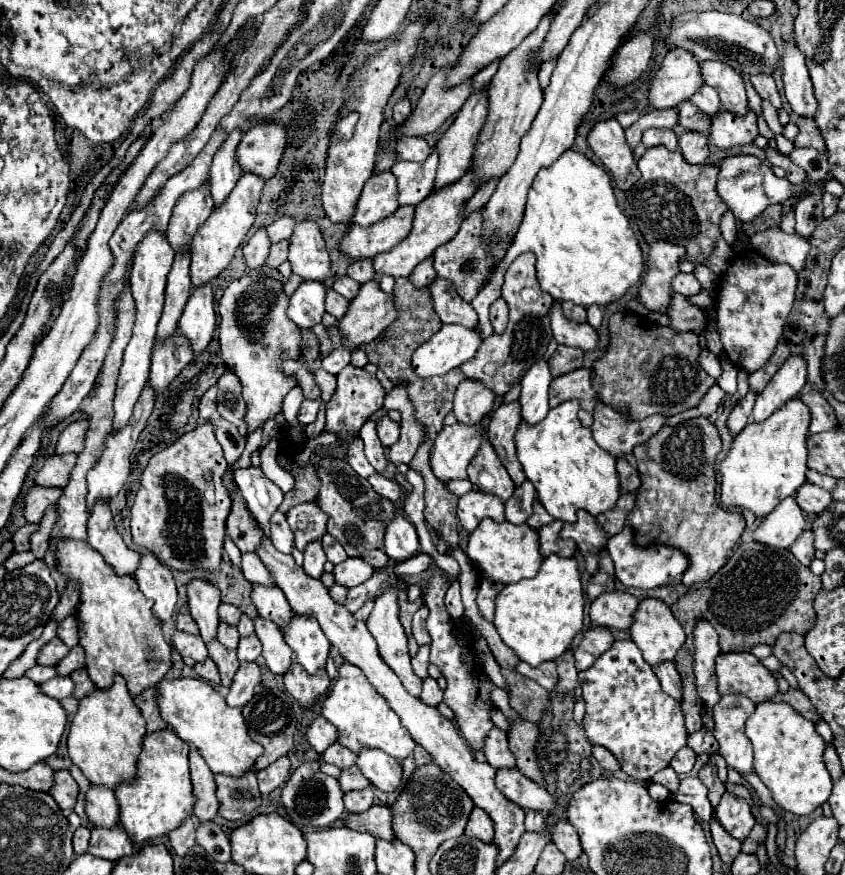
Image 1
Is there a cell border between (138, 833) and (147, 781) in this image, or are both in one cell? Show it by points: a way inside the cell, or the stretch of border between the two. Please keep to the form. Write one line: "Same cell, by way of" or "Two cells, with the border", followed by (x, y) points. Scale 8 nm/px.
Same cell, by way of (145, 822), (147, 812), (155, 787)

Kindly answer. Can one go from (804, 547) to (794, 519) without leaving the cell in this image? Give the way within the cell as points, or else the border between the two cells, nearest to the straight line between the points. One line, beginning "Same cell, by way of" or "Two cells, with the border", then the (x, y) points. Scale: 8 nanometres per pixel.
Two cells, with the border (789, 548), (796, 542), (796, 539), (800, 538), (800, 535), (804, 534), (804, 531), (807, 531), (810, 528)

